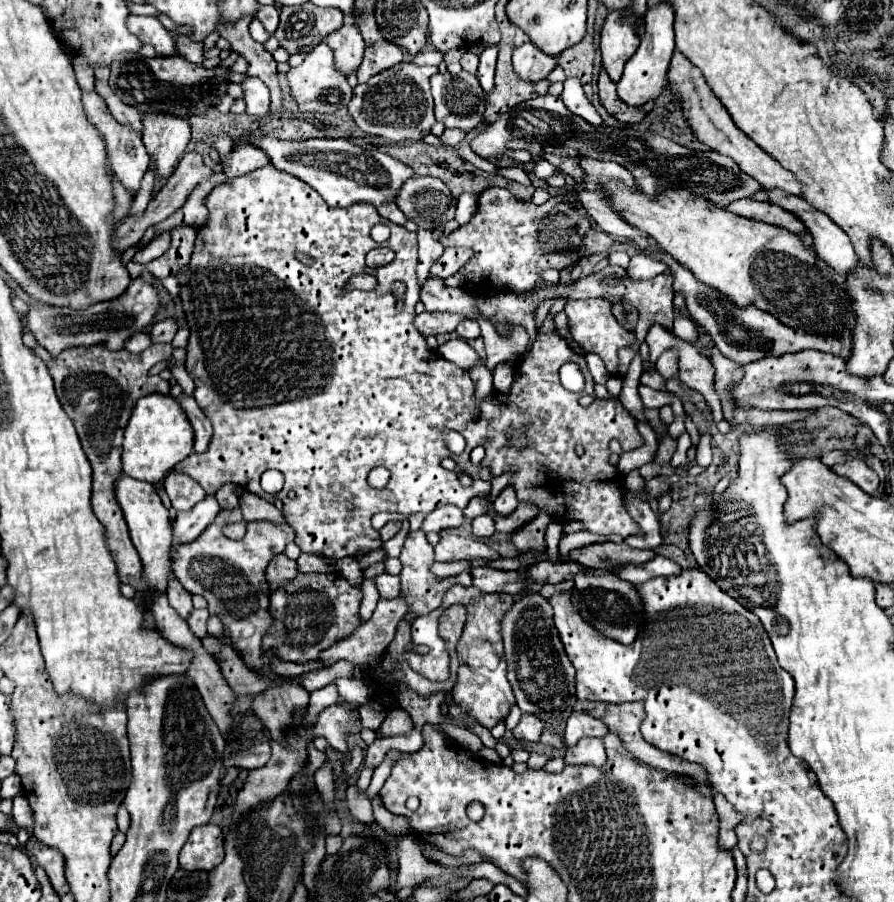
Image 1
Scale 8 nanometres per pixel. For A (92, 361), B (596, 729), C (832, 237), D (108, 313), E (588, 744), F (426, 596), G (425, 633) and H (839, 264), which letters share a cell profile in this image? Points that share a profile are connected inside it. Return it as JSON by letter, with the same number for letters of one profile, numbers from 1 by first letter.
{"A":1,"B":2,"C":3,"D":4,"E":5,"F":6,"G":7,"H":3}

